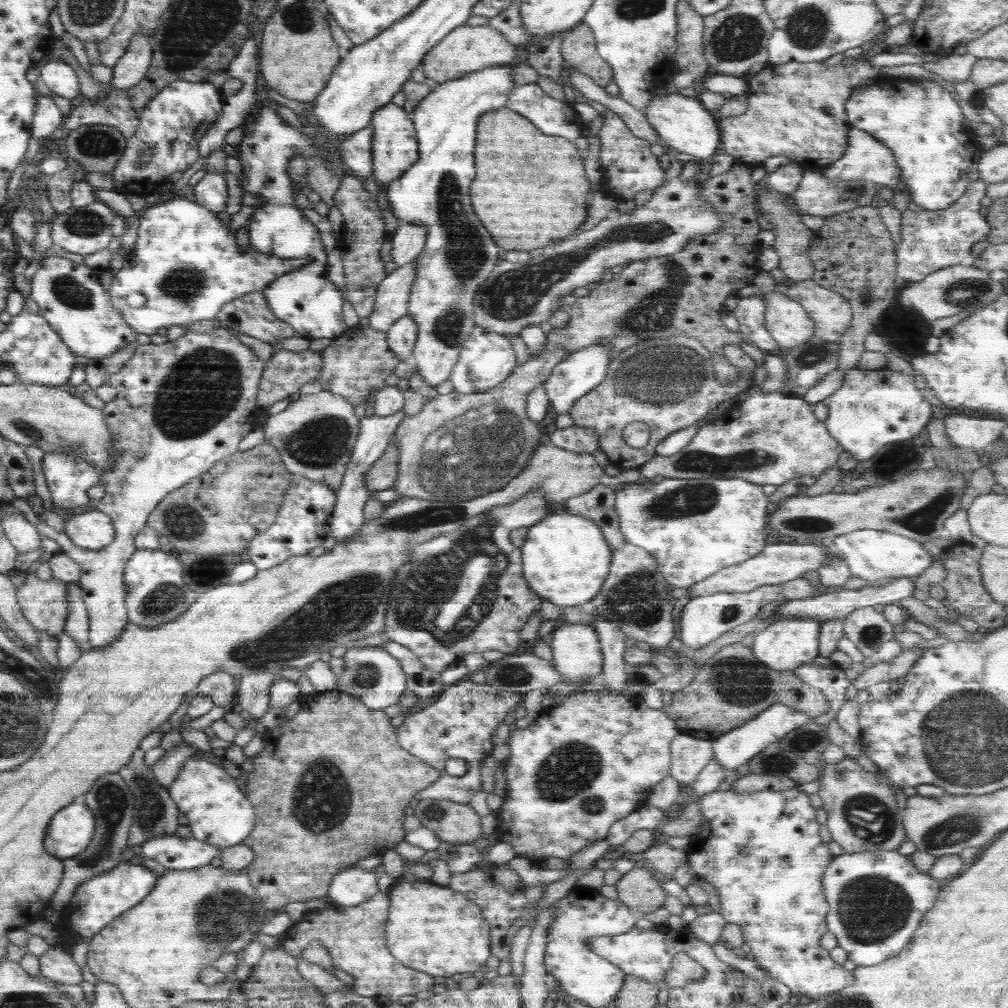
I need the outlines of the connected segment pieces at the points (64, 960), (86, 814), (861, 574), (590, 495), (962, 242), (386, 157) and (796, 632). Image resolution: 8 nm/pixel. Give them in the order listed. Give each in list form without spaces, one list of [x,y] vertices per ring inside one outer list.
[[[52,946],[39,957],[41,976],[64,984],[83,984],[81,968],[76,965],[70,952]]]
[[[77,799],[52,817],[44,838],[46,853],[65,860],[83,853],[95,834],[95,813]]]
[[[864,528],[848,534],[835,536],[833,547],[842,556],[853,576],[870,584],[892,580],[898,577],[912,577],[922,574],[932,565],[935,557],[930,556],[919,540],[912,540],[899,534]]]
[[[597,484],[588,492],[562,503],[563,510],[568,514],[579,514],[595,522],[612,551],[625,542],[620,530],[620,519],[615,511],[616,491],[610,485]]]
[[[978,178],[954,204],[942,210],[907,209],[901,212],[902,242],[895,249],[897,276],[908,283],[918,282],[941,268],[966,263],[970,258],[972,246],[989,240],[992,228],[985,216],[980,213],[986,186],[987,183]]]
[[[390,102],[376,110],[369,125],[372,125],[372,129],[374,129],[372,140],[373,177],[378,183],[386,186],[400,178],[420,158],[413,121],[410,114],[404,112],[403,108]]]
[[[792,618],[776,621],[768,626],[764,626],[760,632],[756,633],[756,638],[752,642],[752,653],[770,668],[785,671],[793,670],[804,663],[813,663],[819,656],[818,638],[820,636],[821,622],[802,618]]]

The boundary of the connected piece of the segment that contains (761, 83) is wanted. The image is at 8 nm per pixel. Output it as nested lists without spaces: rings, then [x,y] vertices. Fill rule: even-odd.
[[[864,59],[852,65],[828,67],[821,62],[788,62],[780,65],[768,65],[747,81],[747,110],[734,119],[717,120],[720,128],[720,147],[724,153],[734,157],[737,163],[764,163],[772,156],[784,156],[795,161],[804,172],[823,171],[839,160],[848,148],[848,134],[851,125],[845,112],[845,102],[852,90],[860,83],[875,78],[879,69],[867,63]]]

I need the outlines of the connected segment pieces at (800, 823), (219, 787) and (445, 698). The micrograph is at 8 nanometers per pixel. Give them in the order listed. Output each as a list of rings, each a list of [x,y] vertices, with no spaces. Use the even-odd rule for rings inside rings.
[[[797,787],[790,790],[762,790],[760,792],[736,792],[735,790],[709,792],[701,797],[692,797],[690,801],[696,801],[699,809],[702,811],[704,821],[699,826],[699,831],[692,835],[687,850],[687,861],[690,863],[692,870],[699,878],[704,878],[706,882],[710,882],[718,892],[721,909],[719,911],[724,918],[730,922],[740,926],[743,932],[743,939],[750,946],[751,953],[755,955],[754,960],[761,964],[767,971],[769,976],[775,978],[790,988],[795,995],[809,996],[813,1000],[825,998],[828,994],[837,993],[843,988],[850,986],[855,976],[851,971],[837,962],[834,962],[829,955],[829,951],[820,946],[819,940],[822,934],[828,932],[826,926],[826,917],[829,911],[829,904],[825,899],[825,889],[823,888],[822,877],[824,871],[832,864],[834,860],[833,854],[829,851],[828,845],[822,841],[820,837],[820,823],[816,819],[816,808],[811,805],[809,795],[800,792]]]
[[[192,756],[183,764],[167,791],[179,812],[188,818],[194,838],[224,848],[240,844],[250,836],[252,828],[255,828],[254,820],[257,820],[255,808],[246,800],[238,800],[236,781],[222,766],[208,758]]]
[[[470,678],[449,685],[441,692],[436,702],[428,708],[406,716],[406,720],[396,727],[398,744],[415,755],[421,761],[433,766],[441,776],[428,788],[416,793],[418,800],[449,800],[460,804],[469,804],[470,800],[482,790],[482,760],[491,756],[493,749],[492,736],[496,728],[510,720],[509,715],[524,700],[524,695],[515,692],[504,692],[495,689],[488,683],[474,683]],[[462,758],[468,767],[465,775],[451,776],[446,772],[446,760]]]

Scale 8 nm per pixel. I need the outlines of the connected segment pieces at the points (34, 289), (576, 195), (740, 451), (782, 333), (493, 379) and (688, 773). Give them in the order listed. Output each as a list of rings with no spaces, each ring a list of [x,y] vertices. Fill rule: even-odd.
[[[57,255],[45,256],[41,261],[42,265],[30,280],[31,299],[38,303],[47,321],[80,359],[87,362],[94,361],[95,358],[104,358],[104,356],[110,356],[112,352],[120,350],[124,344],[135,342],[138,331],[128,326],[122,314],[111,305],[111,296],[108,296],[108,292],[106,290],[102,292],[102,284],[98,278],[99,268],[77,264]]]
[[[504,107],[482,114],[476,134],[476,178],[470,186],[470,200],[476,216],[499,247],[506,251],[536,250],[580,229],[586,220],[592,185],[574,142],[560,136],[546,136],[524,116]],[[526,196],[528,204],[522,204]],[[508,198],[514,198],[512,204]]]
[[[751,387],[748,390],[748,396],[737,406],[729,410],[723,418],[717,419],[716,421],[711,421],[709,424],[704,425],[698,429],[698,432],[693,436],[688,446],[685,446],[680,452],[673,454],[672,456],[658,456],[656,454],[640,468],[641,476],[646,478],[654,478],[654,476],[663,476],[665,478],[678,478],[678,479],[693,479],[693,478],[741,478],[748,482],[756,483],[757,485],[774,484],[780,486],[793,478],[798,476],[810,476],[819,477],[825,470],[830,469],[835,466],[836,461],[840,458],[843,453],[843,447],[825,428],[824,421],[819,421],[816,419],[813,413],[813,404],[804,401],[803,397],[792,396],[790,394],[786,395],[781,391],[776,392],[764,392],[759,388]]]
[[[752,284],[736,292],[736,295],[738,298],[760,295],[765,300],[765,327],[777,342],[780,351],[794,348],[813,335],[814,321],[808,316],[803,306],[778,290],[763,293]]]
[[[475,325],[460,349],[449,380],[456,392],[464,394],[482,392],[506,380],[512,375],[517,365],[514,349],[506,336]]]
[[[679,733],[674,737],[669,748],[671,754],[672,775],[684,788],[696,780],[700,771],[712,760],[711,740],[694,738],[688,733]]]

